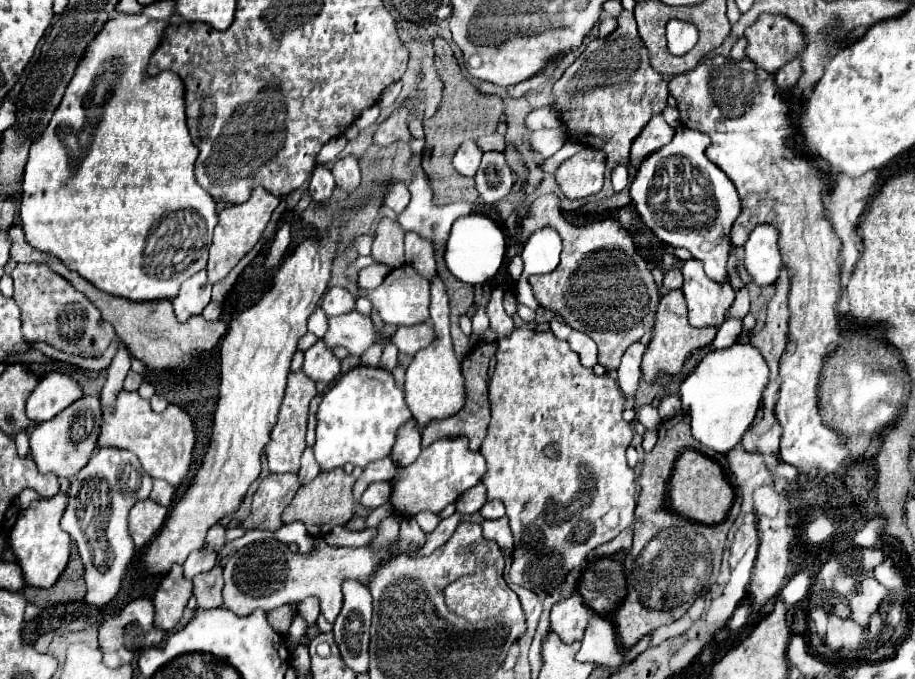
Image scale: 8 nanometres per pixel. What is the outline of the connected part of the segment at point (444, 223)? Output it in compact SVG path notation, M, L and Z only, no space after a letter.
M417 168L411 184L411 202L403 214L399 214L399 224L403 230L414 231L423 238L431 240L433 244L445 244L453 222L459 216L471 214L475 210L469 202L455 202L447 206L435 206L431 202L431 188L429 178L423 168Z

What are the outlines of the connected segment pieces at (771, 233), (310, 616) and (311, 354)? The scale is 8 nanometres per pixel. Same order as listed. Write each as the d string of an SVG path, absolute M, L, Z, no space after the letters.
M757 226L745 244L745 268L759 286L775 284L783 268L779 232L773 226Z
M305 598L299 604L299 612L307 620L309 626L315 624L317 616L319 616L319 600L317 598Z
M319 340L315 346L311 346L305 352L303 372L317 380L317 382L331 382L341 370L341 362L333 356L333 352L325 346L323 340Z

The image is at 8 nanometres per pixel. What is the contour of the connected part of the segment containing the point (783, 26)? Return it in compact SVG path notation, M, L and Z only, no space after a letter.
M761 14L757 22L745 30L745 38L749 40L747 58L769 74L775 74L787 62L797 58L797 54L805 48L805 36L801 32L801 26L797 26L793 20L789 20L783 14Z

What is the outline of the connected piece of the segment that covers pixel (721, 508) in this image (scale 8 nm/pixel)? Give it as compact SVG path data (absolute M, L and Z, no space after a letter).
M685 450L673 470L669 482L669 498L671 508L691 520L705 522L705 524L721 524L733 504L733 486L727 482L721 466L697 450Z

